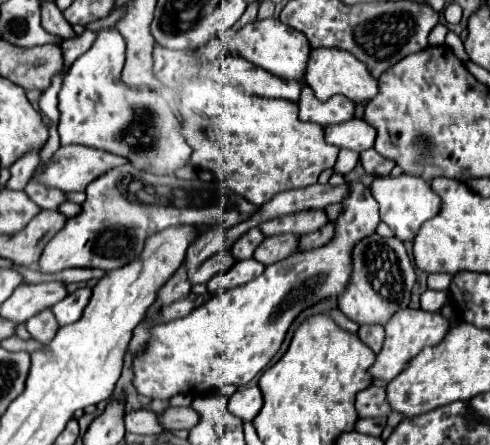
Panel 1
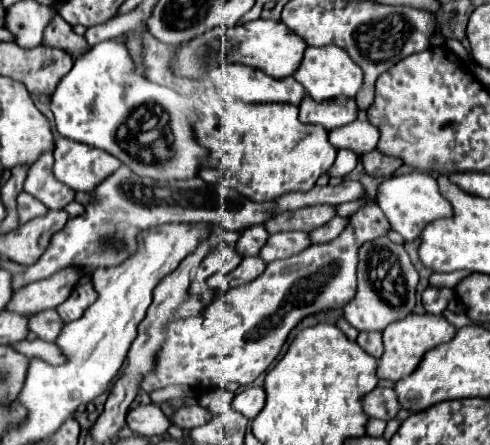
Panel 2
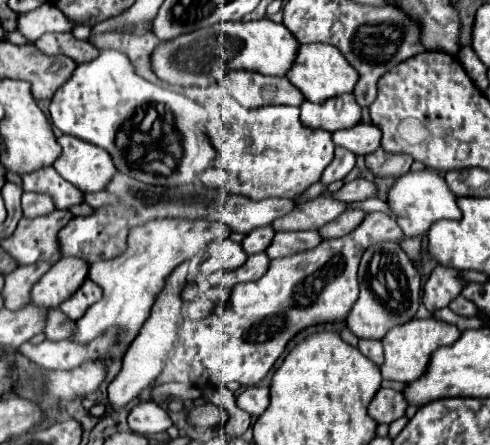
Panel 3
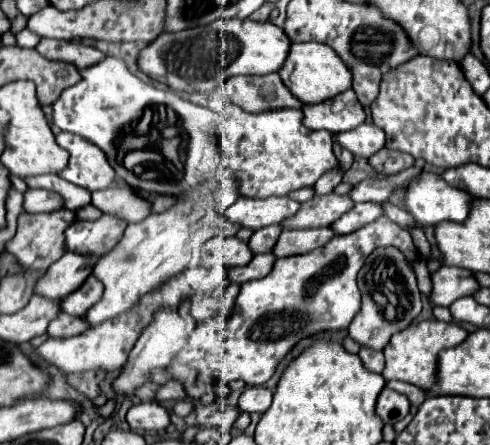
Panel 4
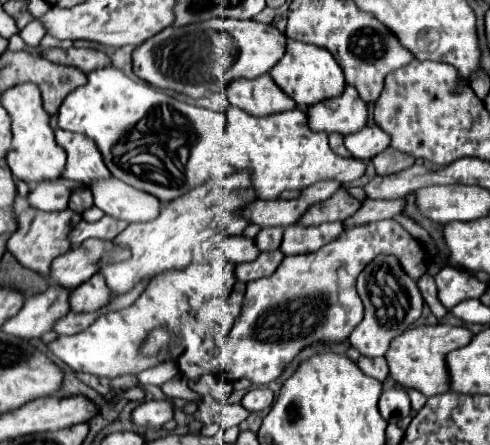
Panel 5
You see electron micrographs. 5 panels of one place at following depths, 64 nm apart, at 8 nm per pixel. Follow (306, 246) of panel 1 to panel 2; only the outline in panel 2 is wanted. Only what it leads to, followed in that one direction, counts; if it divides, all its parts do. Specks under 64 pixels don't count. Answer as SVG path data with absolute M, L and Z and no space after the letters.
M334 216L328 224L324 224L324 226L316 228L316 230L312 230L308 236L310 236L312 244L324 244L324 242L330 242L332 238L336 238L336 236L344 230L346 224L348 224L348 218Z

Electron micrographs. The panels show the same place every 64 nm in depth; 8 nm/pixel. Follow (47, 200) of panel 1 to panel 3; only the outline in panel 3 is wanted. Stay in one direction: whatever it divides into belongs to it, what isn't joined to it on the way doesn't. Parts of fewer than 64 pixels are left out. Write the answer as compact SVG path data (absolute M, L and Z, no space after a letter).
M44 166L42 170L24 174L22 186L24 186L24 192L36 192L36 194L50 196L56 208L70 208L82 202L82 192L78 192L74 186L64 182L54 170L54 166Z

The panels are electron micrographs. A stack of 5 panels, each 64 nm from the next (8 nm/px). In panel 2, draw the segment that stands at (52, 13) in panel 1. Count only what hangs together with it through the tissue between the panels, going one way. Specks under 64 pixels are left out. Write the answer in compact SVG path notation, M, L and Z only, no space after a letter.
M60 14L52 16L52 24L48 24L48 28L44 32L44 44L54 46L54 48L62 48L62 50L70 52L74 58L88 50L84 36L74 34L72 26L68 26Z

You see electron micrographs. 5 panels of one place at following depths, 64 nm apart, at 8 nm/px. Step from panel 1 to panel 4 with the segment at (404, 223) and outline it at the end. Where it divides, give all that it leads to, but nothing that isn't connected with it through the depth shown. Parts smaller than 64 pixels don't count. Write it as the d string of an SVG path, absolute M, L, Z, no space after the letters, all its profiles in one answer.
M424 170L420 176L416 176L408 182L408 186L404 188L404 206L406 206L406 212L414 218L414 226L410 226L408 232L423 256L430 257L431 255L431 245L424 235L424 228L434 226L444 220L454 220L454 222L464 220L468 216L470 200L472 200L472 196L468 196L466 192L462 192L458 188L452 188L450 184L444 182L444 178L440 178L434 172L428 172L428 170Z

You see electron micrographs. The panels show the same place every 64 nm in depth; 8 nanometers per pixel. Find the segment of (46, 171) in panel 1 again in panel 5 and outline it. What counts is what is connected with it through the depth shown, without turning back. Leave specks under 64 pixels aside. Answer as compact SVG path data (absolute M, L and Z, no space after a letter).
M56 130L56 142L68 154L68 162L62 178L74 180L90 188L92 182L106 180L112 176L100 156L100 150L92 140L88 140L88 136L72 134L68 130Z

